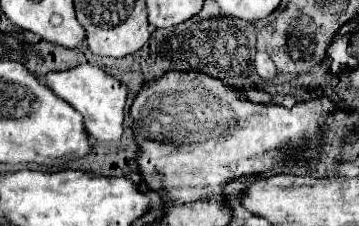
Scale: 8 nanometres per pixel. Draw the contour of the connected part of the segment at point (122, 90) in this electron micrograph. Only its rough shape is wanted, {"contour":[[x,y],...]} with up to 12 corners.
{"contour":[[94,65],[44,75],[88,137],[122,137],[126,85]]}

